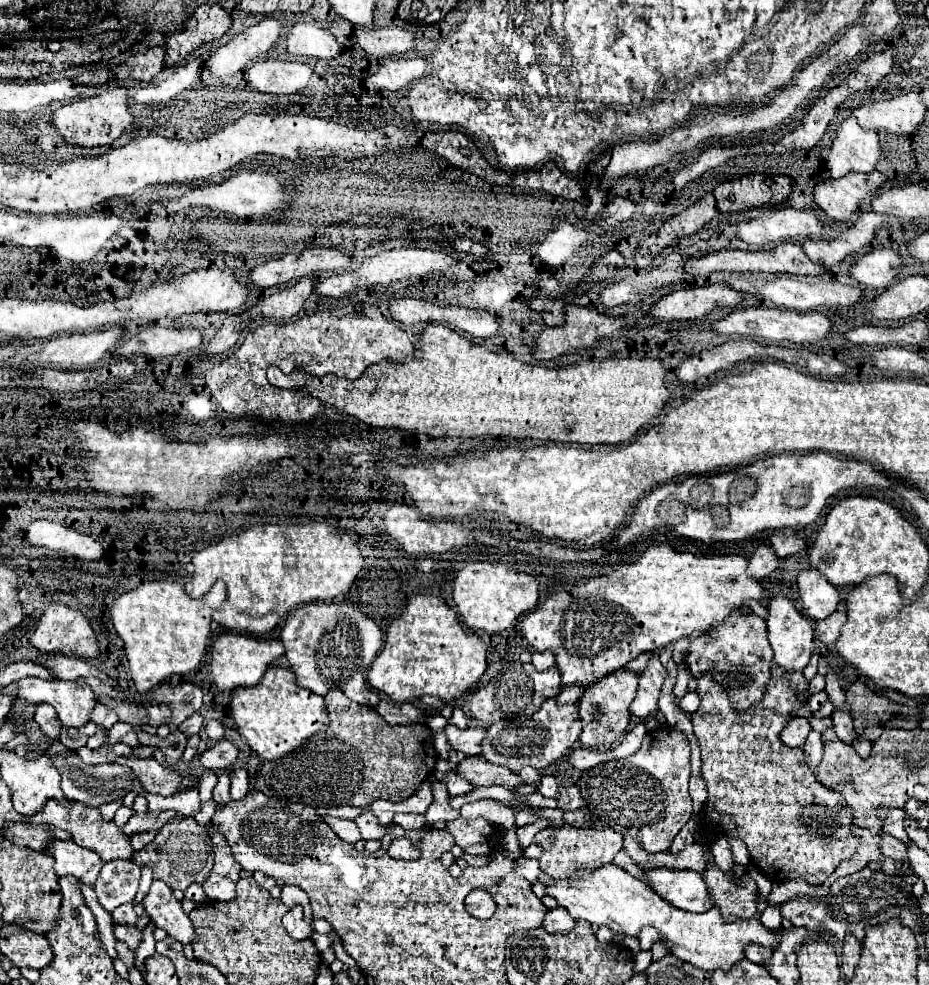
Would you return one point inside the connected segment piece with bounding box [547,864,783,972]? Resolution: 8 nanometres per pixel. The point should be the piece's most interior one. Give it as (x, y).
(610, 896)

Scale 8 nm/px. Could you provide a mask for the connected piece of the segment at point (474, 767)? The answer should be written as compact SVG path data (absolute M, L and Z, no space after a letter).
M481 756L463 758L459 762L459 766L457 766L457 774L461 778L465 778L475 788L493 786L493 784L501 784L505 788L513 788L513 786L523 784L519 774L513 774L511 770L505 770L503 766L497 766L497 764L489 764Z

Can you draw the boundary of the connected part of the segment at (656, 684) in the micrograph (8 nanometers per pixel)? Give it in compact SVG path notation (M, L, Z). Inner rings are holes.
M655 654L649 660L649 666L641 672L641 682L637 690L637 698L633 700L631 714L639 718L649 718L657 710L657 702L661 696L661 686L667 678L667 670L659 662L659 656Z

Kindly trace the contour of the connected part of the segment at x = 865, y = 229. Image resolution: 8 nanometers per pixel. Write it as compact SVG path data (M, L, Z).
M875 212L859 214L859 218L851 224L851 228L847 232L843 232L839 238L807 240L803 244L803 250L811 260L821 262L827 268L839 266L843 262L843 258L869 250L871 240L877 234L877 230L883 226L885 218L887 216L875 214Z

